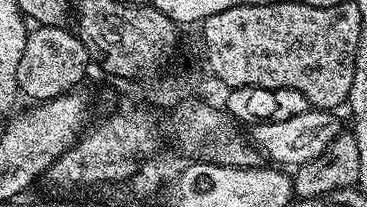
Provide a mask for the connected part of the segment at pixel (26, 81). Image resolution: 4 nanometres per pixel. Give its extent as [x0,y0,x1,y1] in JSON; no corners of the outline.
[18,26,90,102]

